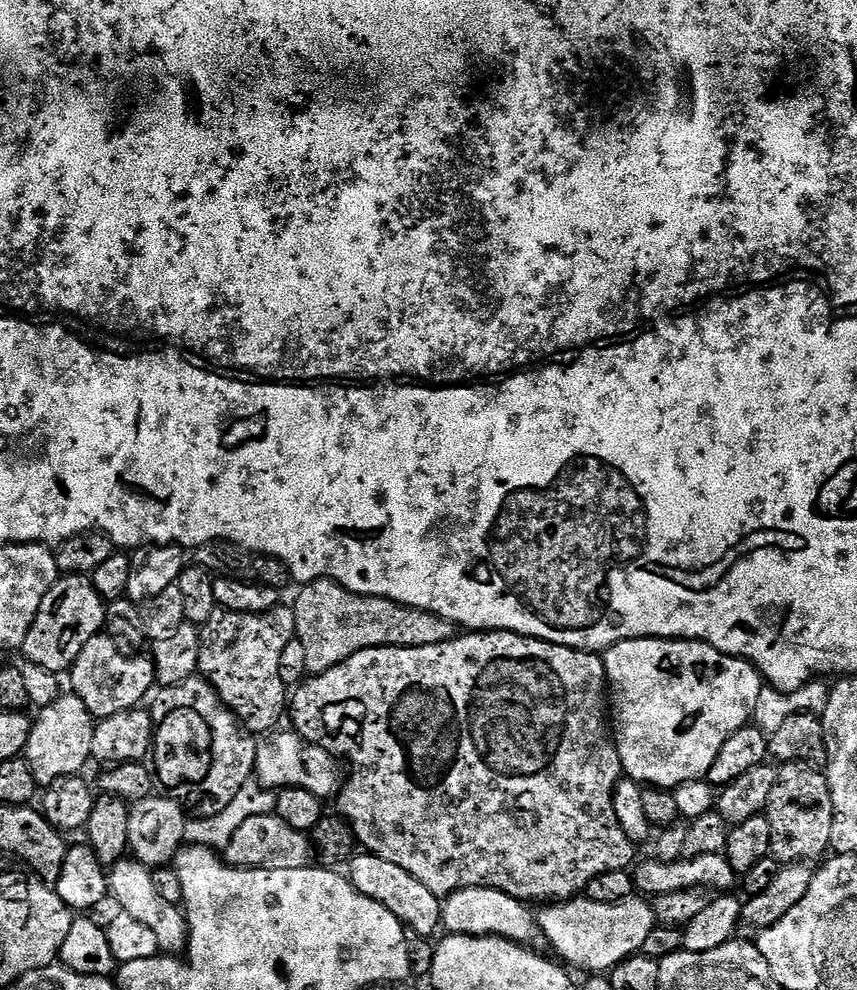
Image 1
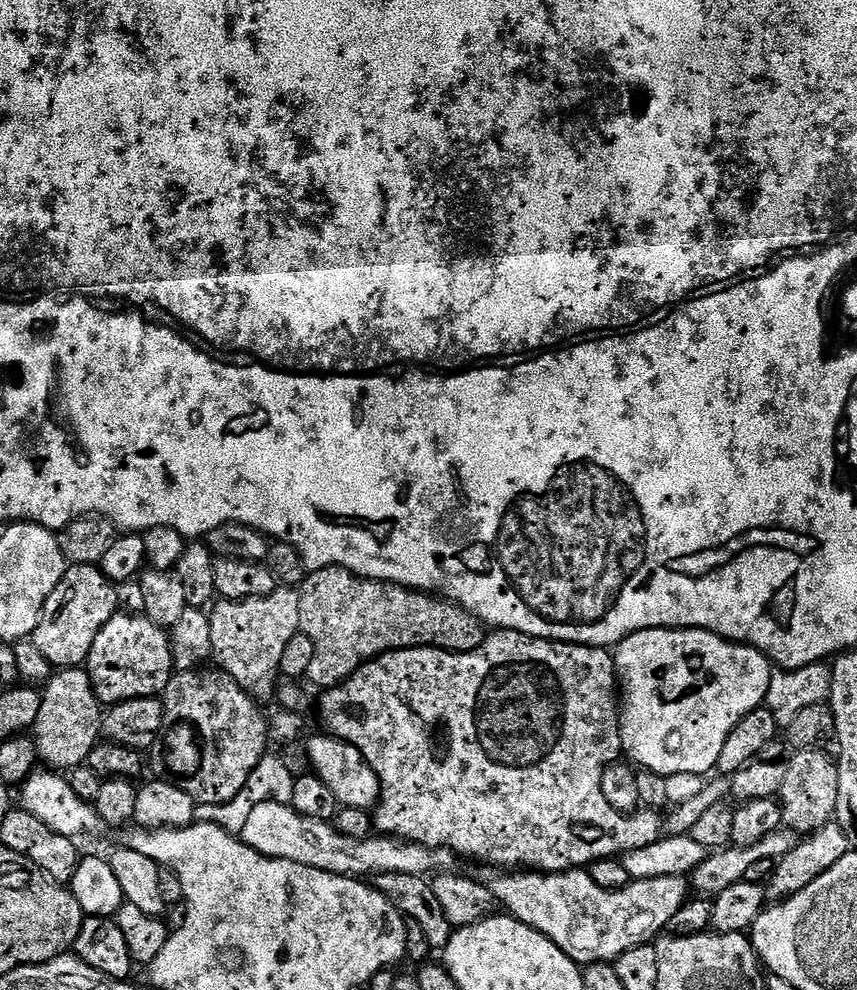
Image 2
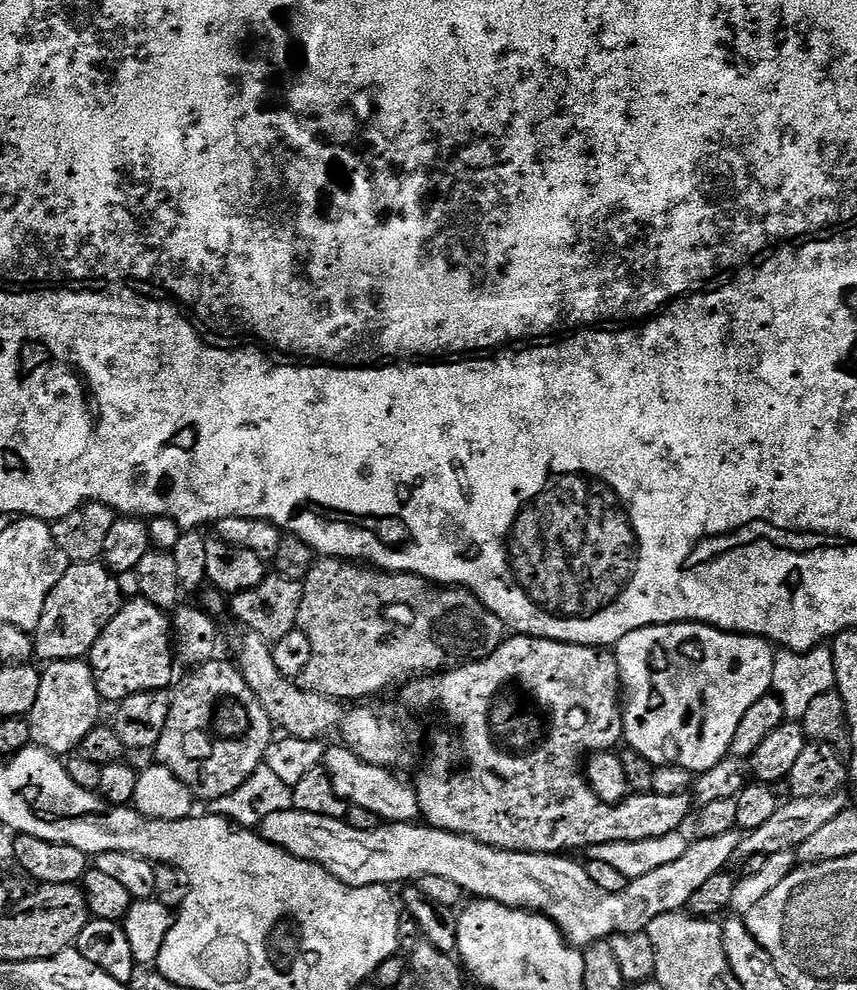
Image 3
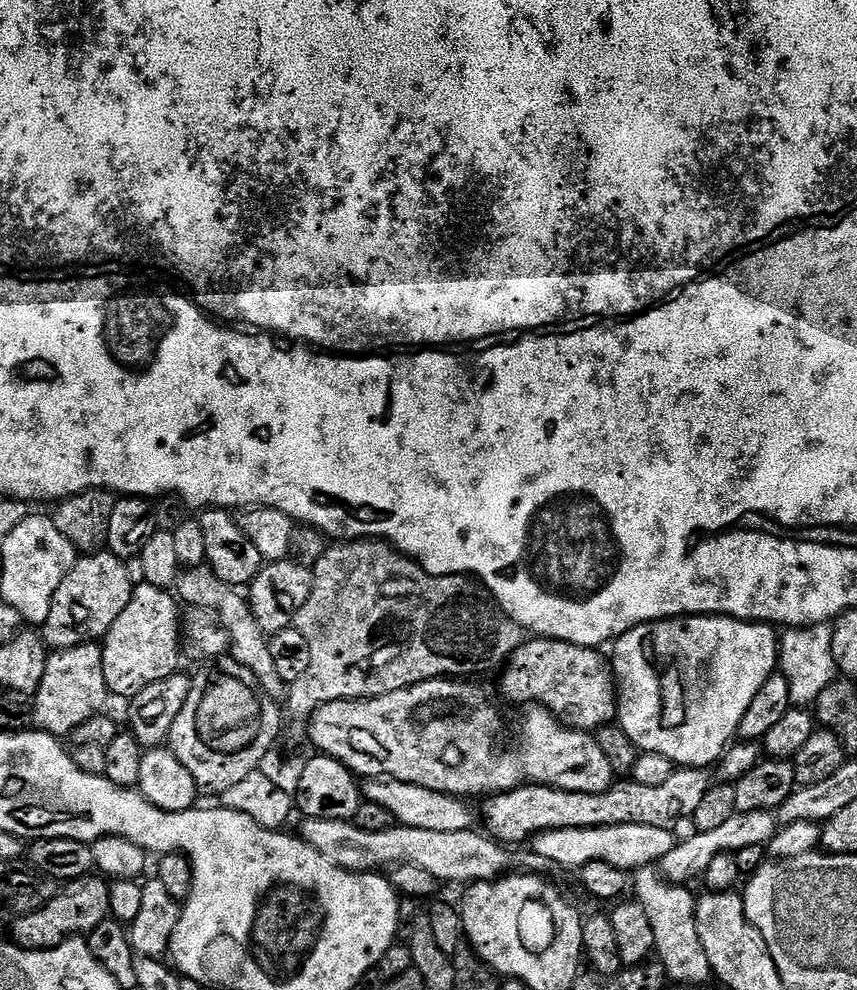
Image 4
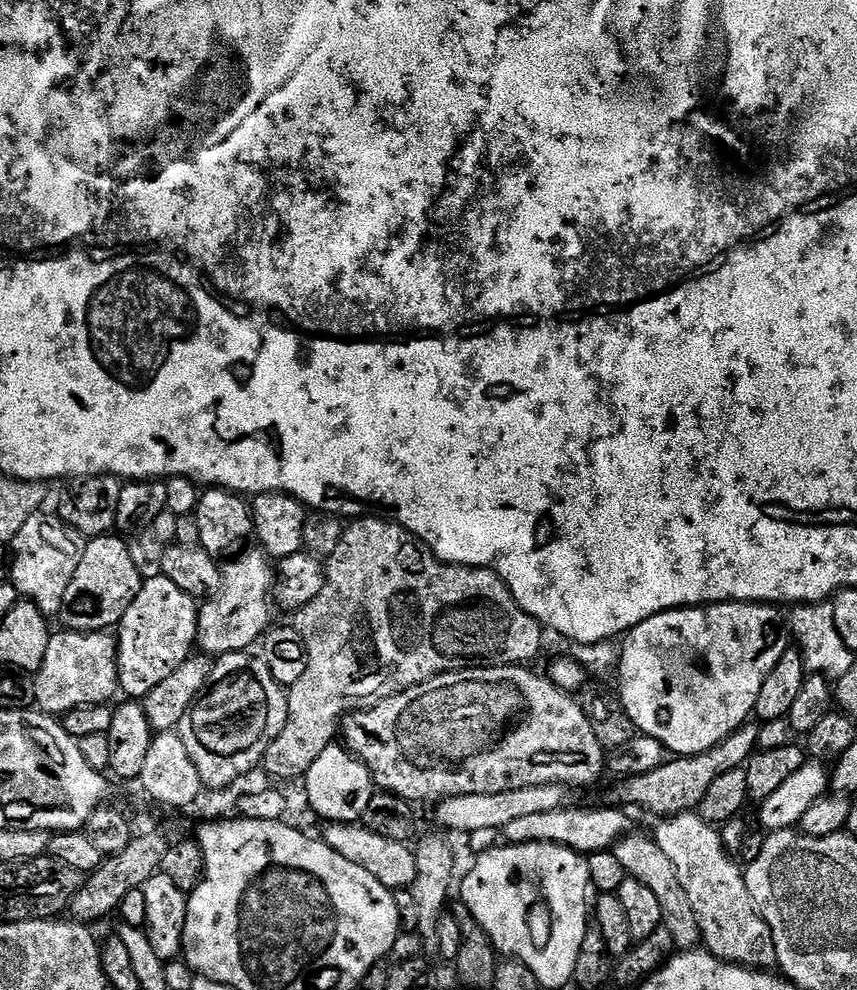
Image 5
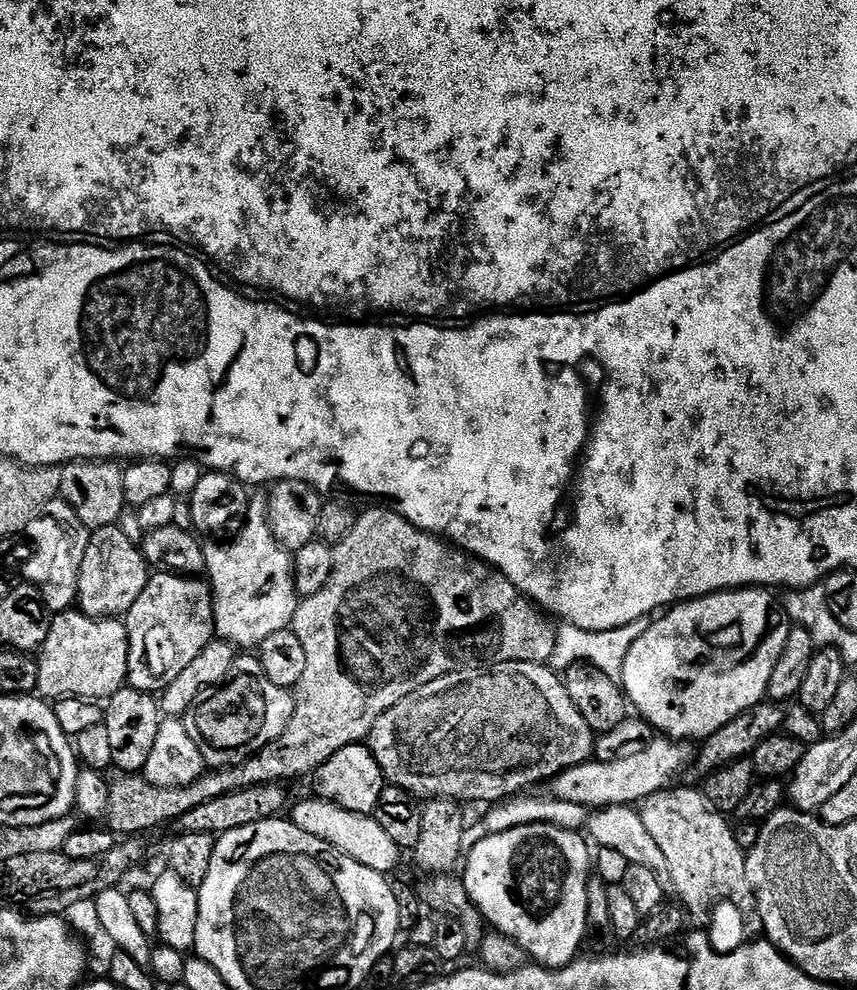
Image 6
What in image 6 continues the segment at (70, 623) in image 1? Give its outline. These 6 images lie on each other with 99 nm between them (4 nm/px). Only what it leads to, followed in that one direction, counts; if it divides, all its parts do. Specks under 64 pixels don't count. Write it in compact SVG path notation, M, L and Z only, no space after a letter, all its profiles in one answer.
M123 527L97 528L91 533L88 549L82 558L82 570L78 578L76 604L79 611L97 618L120 618L138 602L144 587L148 585L150 566L144 560L143 551L123 532Z

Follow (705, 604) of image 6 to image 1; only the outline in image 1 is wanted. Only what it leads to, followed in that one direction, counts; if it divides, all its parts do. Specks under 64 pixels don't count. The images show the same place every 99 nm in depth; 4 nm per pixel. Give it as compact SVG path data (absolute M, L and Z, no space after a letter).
M655 638L650 640L623 640L614 646L603 649L602 659L604 661L604 675L610 685L610 724L614 729L616 749L620 755L620 767L627 779L634 780L641 786L675 790L679 784L705 779L710 766L714 766L714 758L718 758L718 750L722 750L726 738L730 738L732 732L737 732L753 719L758 694L766 686L756 665L748 660L739 660L736 656L722 654L714 646L704 644L700 640L657 640Z

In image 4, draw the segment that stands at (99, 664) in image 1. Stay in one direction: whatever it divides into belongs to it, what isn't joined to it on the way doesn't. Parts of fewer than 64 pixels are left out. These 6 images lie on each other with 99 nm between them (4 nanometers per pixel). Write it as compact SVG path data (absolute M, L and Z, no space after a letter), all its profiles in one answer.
M137 583L126 610L118 614L118 622L102 638L102 664L109 693L131 698L146 686L170 678L181 667L180 640L182 644L182 608L177 597L167 588Z

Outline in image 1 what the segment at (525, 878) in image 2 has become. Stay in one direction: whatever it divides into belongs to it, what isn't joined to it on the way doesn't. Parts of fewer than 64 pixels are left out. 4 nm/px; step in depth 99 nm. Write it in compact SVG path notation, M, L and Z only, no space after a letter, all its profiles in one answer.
M636 894L613 904L573 898L552 902L541 908L544 909L539 909L538 919L543 937L552 942L553 948L566 960L567 965L573 969L581 968L584 974L611 973L616 965L639 953L650 930L658 927L655 907Z

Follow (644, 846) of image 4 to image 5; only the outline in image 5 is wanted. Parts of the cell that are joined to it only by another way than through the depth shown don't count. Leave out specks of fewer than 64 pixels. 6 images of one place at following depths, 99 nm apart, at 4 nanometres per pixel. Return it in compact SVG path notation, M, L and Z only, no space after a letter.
M565 806L554 810L550 814L530 814L527 818L514 818L510 826L502 829L502 836L509 844L529 844L537 840L538 842L550 842L551 844L561 844L567 848L572 848L581 854L591 854L594 852L609 851L616 841L622 836L629 835L628 816L619 807L616 808L572 808Z

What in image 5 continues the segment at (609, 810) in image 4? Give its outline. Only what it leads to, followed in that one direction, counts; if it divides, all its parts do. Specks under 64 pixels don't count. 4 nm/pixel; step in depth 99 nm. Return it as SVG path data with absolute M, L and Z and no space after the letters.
M746 722L709 752L676 756L644 776L627 777L623 781L625 784L616 792L617 798L621 800L619 803L645 808L646 811L653 812L656 818L671 818L682 812L699 809L702 798L706 798L707 788L713 784L714 778L718 778L718 774L726 774L726 770L744 768L747 765L748 759L757 751L760 727L759 723Z

